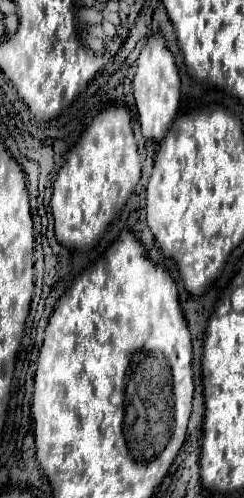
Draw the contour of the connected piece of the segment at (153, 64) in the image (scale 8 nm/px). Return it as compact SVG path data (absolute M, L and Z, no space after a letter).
M152 33L146 41L146 45L140 51L140 57L136 61L136 73L132 81L134 89L134 99L136 99L136 109L138 109L138 119L142 125L142 135L152 141L160 141L170 123L174 121L180 105L180 77L178 69L174 65L174 55L166 47L166 41L162 33Z

